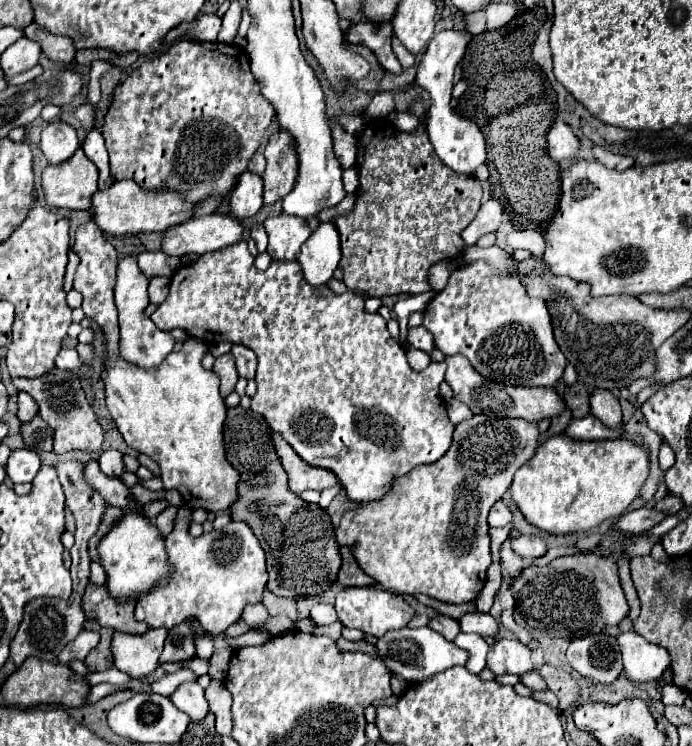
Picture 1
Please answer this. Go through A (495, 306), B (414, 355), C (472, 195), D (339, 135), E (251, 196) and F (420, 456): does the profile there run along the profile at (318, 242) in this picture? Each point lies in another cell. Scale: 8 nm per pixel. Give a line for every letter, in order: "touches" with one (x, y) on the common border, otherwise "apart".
A: apart
B: apart
C: touches (339, 242)
D: apart
E: apart
F: touches (304, 276)

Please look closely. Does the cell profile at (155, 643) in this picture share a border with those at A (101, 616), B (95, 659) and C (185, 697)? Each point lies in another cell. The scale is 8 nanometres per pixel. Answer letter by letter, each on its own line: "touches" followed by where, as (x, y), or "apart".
A: touches (131, 633)
B: touches (110, 648)
C: apart

